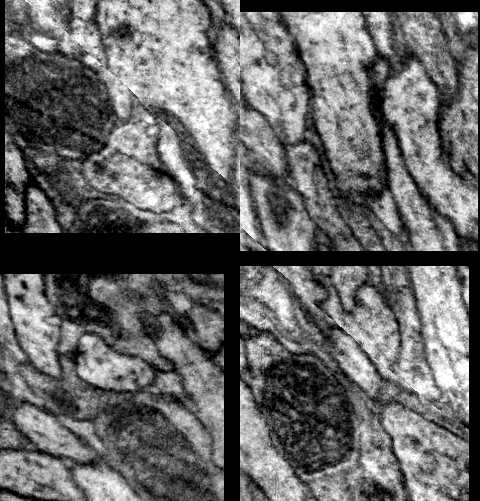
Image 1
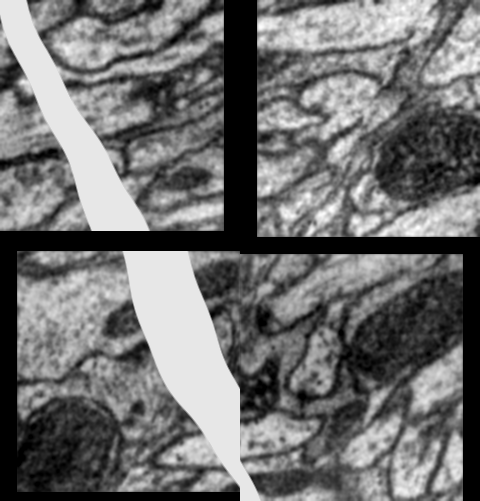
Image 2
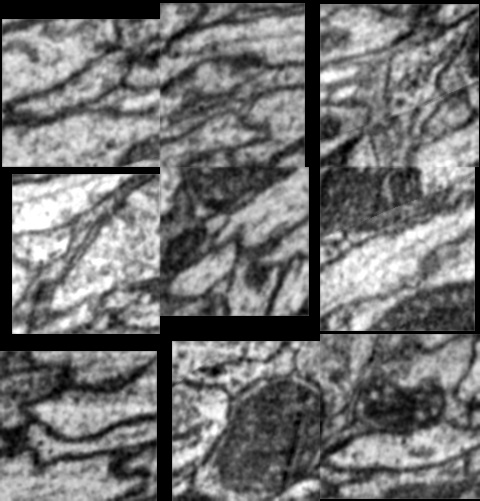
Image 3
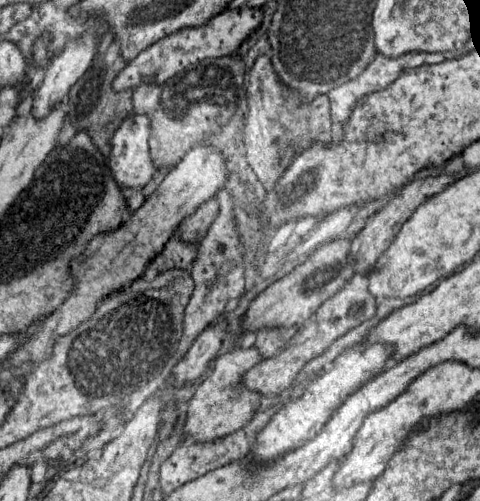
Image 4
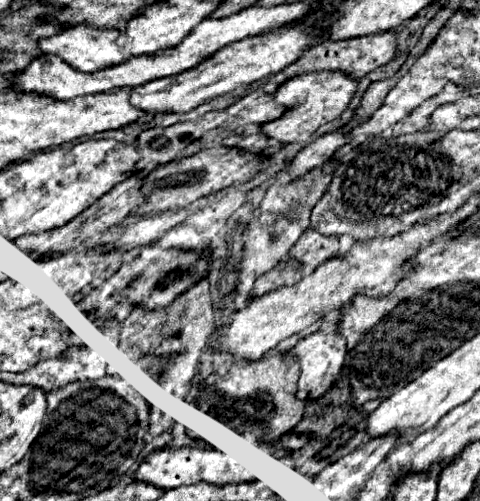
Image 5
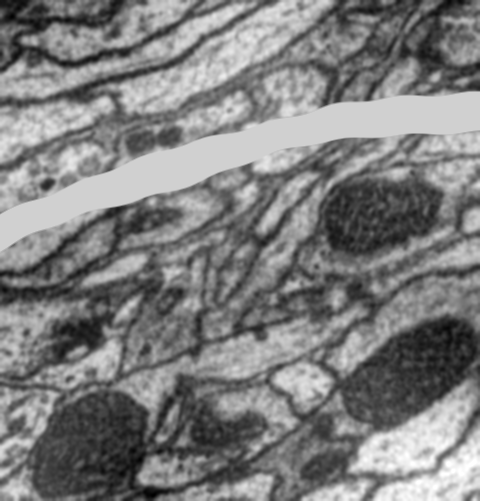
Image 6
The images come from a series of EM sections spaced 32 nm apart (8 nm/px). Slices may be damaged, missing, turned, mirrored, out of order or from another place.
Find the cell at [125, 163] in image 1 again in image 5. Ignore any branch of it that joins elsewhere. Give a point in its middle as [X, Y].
[184, 329]

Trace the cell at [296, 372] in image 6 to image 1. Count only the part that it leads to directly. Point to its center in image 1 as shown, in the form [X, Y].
[95, 363]

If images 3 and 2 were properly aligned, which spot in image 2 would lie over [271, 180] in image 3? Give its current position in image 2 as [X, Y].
[434, 354]

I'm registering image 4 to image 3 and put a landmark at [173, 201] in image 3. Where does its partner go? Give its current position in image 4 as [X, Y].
[109, 144]

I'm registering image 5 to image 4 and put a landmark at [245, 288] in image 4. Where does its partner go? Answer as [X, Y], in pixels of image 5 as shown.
[264, 189]

